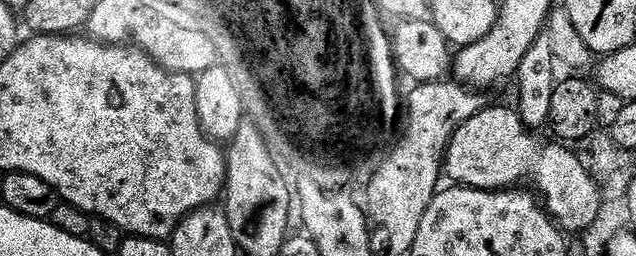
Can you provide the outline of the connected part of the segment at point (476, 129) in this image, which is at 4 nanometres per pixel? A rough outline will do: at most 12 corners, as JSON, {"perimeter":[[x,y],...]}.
{"perimeter":[[519,110],[467,116],[443,170],[479,191],[527,185],[565,232],[600,215],[571,146],[543,143]]}

